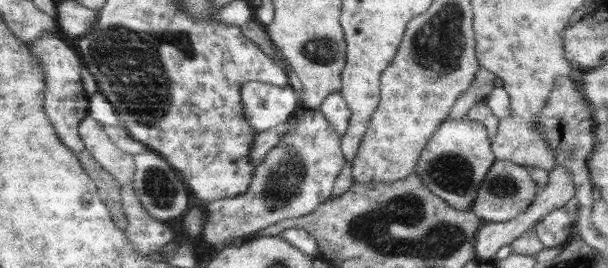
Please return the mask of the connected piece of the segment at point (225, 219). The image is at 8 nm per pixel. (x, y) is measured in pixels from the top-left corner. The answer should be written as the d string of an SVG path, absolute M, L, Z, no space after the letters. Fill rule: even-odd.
M306 108L296 121L292 116L288 133L256 164L254 178L246 193L203 203L201 209L206 216L202 231L204 241L213 246L230 245L234 238L312 213L329 199L334 181L345 163L341 136L332 129L319 109Z

